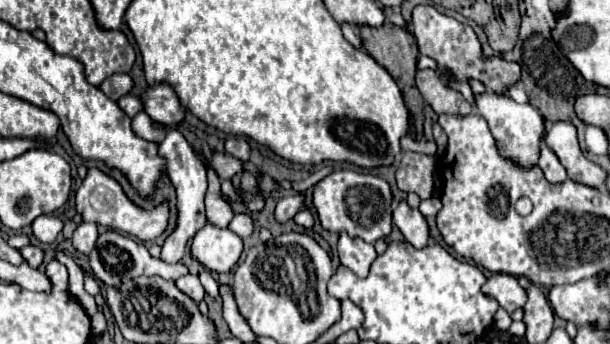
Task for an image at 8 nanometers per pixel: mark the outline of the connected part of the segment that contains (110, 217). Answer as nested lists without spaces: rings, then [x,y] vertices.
[[[90,168],[86,180],[82,182],[82,186],[76,192],[76,210],[84,216],[84,222],[94,222],[106,228],[114,228],[114,230],[122,230],[130,236],[140,238],[142,242],[152,242],[156,240],[166,228],[168,228],[168,218],[170,218],[170,206],[168,202],[162,202],[150,210],[144,210],[140,206],[136,206],[126,192],[122,190],[122,186],[110,178],[106,172],[102,172],[100,168]]]

